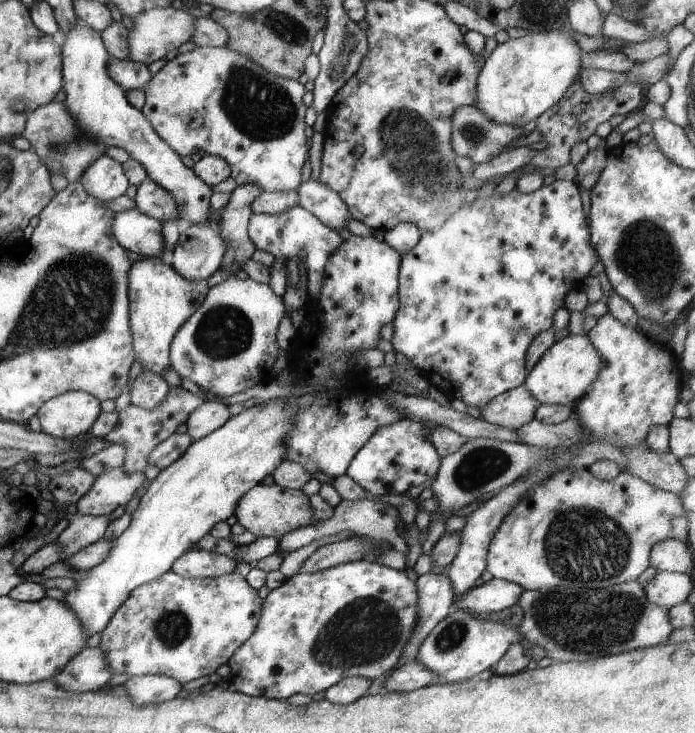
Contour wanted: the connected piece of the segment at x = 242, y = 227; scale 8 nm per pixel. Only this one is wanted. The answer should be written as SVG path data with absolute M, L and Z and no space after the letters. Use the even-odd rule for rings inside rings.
M249 183L235 187L230 192L226 205L216 212L219 216L216 223L217 232L225 243L224 256L218 270L225 272L229 277L235 277L244 263L251 259L255 249L246 228L252 213L250 204L260 192Z

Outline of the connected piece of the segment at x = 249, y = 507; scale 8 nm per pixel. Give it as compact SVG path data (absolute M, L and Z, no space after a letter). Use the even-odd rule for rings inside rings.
M259 483L241 496L234 516L244 530L252 532L256 537L282 537L285 533L312 523L313 515L308 497L303 489L284 489L275 483L271 486Z

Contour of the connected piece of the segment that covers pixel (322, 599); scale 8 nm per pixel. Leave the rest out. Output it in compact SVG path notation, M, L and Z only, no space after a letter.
M354 560L346 563L318 570L312 573L296 573L284 579L274 589L271 589L263 598L261 603L260 617L255 625L251 636L229 657L226 662L229 667L227 690L237 691L252 697L264 697L265 699L277 699L285 701L293 694L308 694L312 696L315 692L327 690L336 682L347 677L361 677L372 681L389 673L396 665L403 647L412 637L414 626L417 622L417 589L416 582L410 580L405 570L398 571L375 561Z

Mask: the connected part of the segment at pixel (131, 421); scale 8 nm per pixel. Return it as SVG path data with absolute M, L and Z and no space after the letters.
M170 386L163 400L160 400L156 407L147 410L131 403L125 406L123 410L118 412L118 421L114 424L114 427L102 439L125 447L125 458L121 467L127 472L143 471L146 466L147 455L153 450L153 447L175 432L177 426L183 424L189 413L201 406L203 401L199 396L192 394L181 386Z

